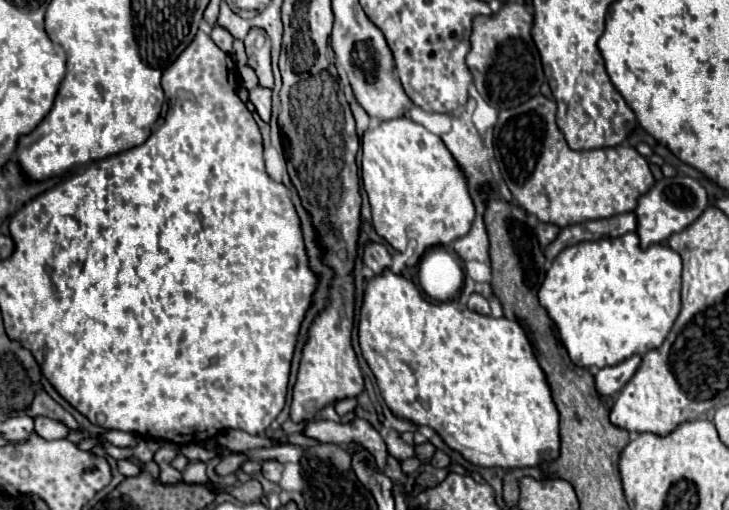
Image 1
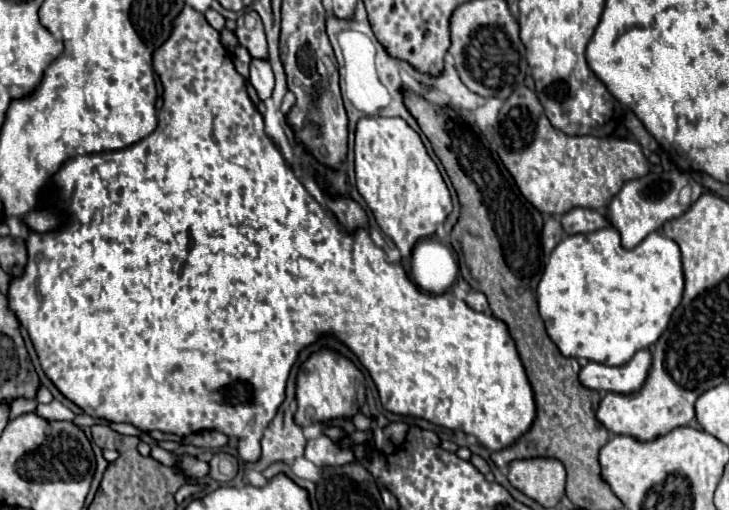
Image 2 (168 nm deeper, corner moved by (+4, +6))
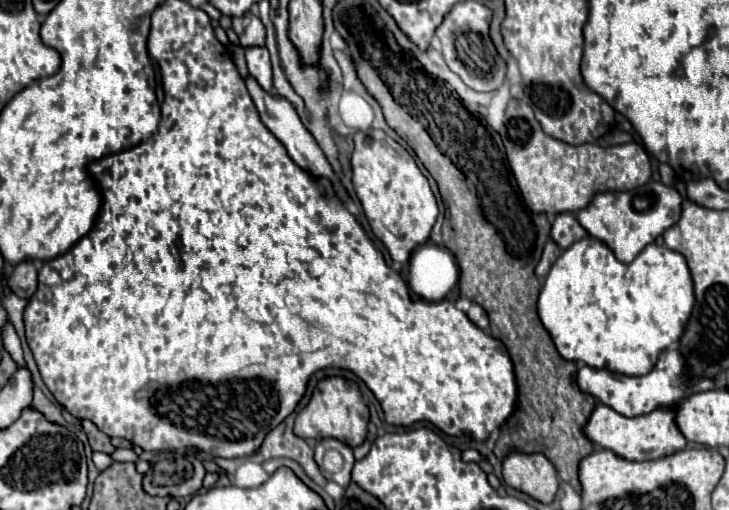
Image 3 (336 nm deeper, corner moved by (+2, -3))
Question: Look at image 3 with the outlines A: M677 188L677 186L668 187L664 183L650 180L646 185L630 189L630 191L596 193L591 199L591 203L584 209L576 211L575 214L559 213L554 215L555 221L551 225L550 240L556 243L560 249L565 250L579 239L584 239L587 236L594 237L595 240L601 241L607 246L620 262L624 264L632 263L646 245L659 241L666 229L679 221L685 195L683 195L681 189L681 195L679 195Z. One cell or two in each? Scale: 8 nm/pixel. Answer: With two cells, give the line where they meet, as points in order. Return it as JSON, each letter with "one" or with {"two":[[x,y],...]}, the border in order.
{"A":{"two":[[574,214],[576,220],[588,235]]}}

